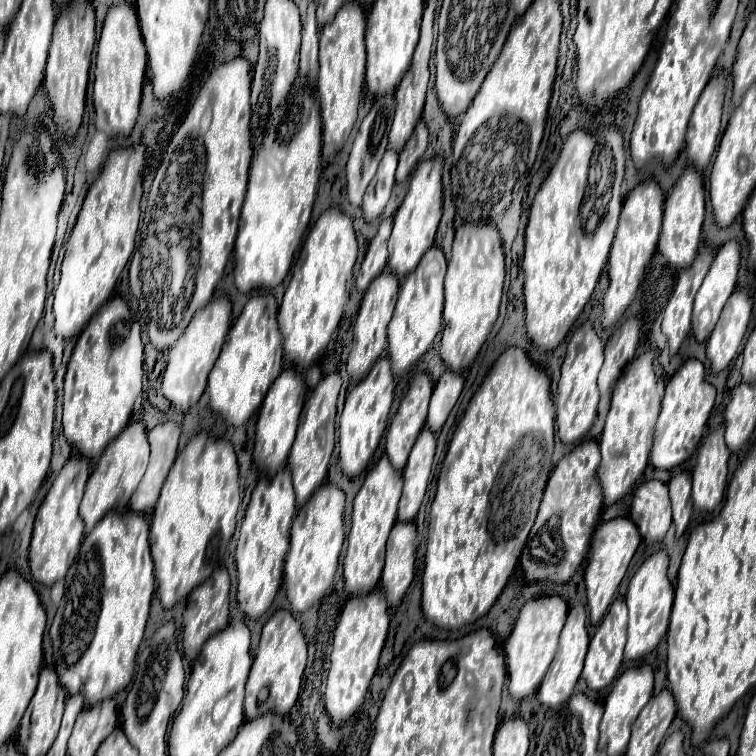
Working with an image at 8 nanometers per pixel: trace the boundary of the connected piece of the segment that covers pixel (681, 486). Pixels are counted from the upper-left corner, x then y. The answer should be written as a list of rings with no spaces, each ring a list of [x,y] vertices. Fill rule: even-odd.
[[[680,472],[676,474],[670,482],[670,500],[672,500],[672,510],[674,510],[674,526],[676,526],[676,534],[682,536],[688,522],[690,522],[690,490],[692,490],[692,478],[688,472]]]

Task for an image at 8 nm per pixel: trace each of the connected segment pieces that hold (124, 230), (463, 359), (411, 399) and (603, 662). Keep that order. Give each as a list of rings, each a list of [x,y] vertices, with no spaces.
[[[144,146],[112,150],[102,174],[90,186],[78,222],[66,244],[60,284],[54,292],[54,332],[58,338],[80,336],[92,314],[107,302],[115,291],[116,280],[130,260],[136,246],[140,220],[140,201],[144,178]]]
[[[466,222],[456,230],[446,274],[446,306],[440,356],[452,372],[464,372],[476,360],[500,310],[506,266],[502,240],[492,224]]]
[[[418,374],[412,380],[408,394],[404,396],[396,416],[392,418],[392,424],[386,434],[386,454],[396,470],[404,470],[410,448],[414,446],[418,432],[426,424],[430,396],[432,396],[430,376]]]
[[[616,598],[608,614],[604,616],[604,622],[600,624],[598,632],[590,640],[590,648],[586,654],[582,678],[586,680],[590,690],[598,692],[614,682],[626,646],[626,624],[628,624],[626,602],[624,598]]]

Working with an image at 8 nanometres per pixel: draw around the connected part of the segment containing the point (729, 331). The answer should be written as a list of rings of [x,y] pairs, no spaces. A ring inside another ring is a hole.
[[[736,290],[730,296],[730,304],[726,304],[726,312],[722,312],[722,320],[718,320],[706,346],[714,374],[722,372],[736,356],[752,316],[752,304],[754,300],[746,290]]]

